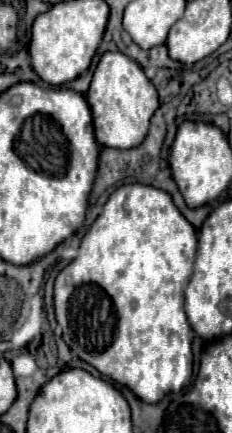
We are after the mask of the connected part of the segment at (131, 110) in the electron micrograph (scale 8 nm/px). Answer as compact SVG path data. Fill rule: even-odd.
M104 53L94 71L86 101L94 119L96 141L104 147L132 149L138 147L150 127L150 117L158 109L156 87L148 81L142 67L124 53Z

